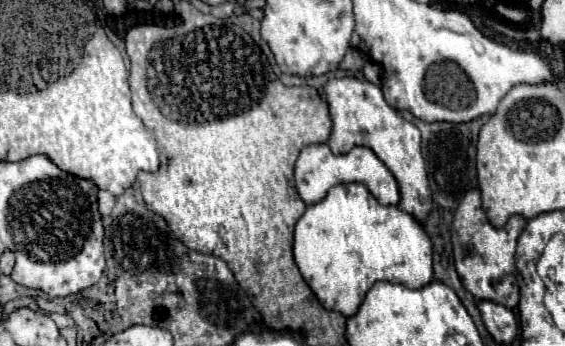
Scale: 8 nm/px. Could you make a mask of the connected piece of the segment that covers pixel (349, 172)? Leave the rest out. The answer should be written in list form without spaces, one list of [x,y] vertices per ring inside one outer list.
[[[325,143],[321,145],[309,145],[301,151],[297,163],[295,163],[295,187],[301,195],[301,199],[307,205],[319,203],[327,191],[335,185],[341,183],[363,183],[367,185],[367,189],[383,203],[383,205],[397,205],[401,195],[399,195],[399,187],[397,181],[393,177],[393,173],[385,167],[385,163],[367,147],[353,147],[349,153],[345,155],[333,155],[329,151],[329,147]]]

